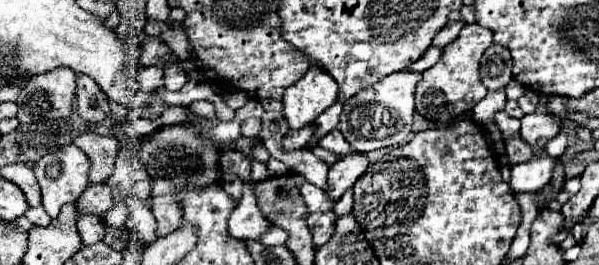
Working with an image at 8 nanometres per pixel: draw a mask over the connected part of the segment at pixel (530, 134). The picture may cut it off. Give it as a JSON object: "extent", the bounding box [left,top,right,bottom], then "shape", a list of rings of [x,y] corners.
{"extent":[521,96,563,148],"shape":[[[539,96],[537,110],[533,114],[521,118],[521,136],[533,148],[543,148],[561,130],[563,118],[549,114],[547,100],[549,100],[549,96]]]}

